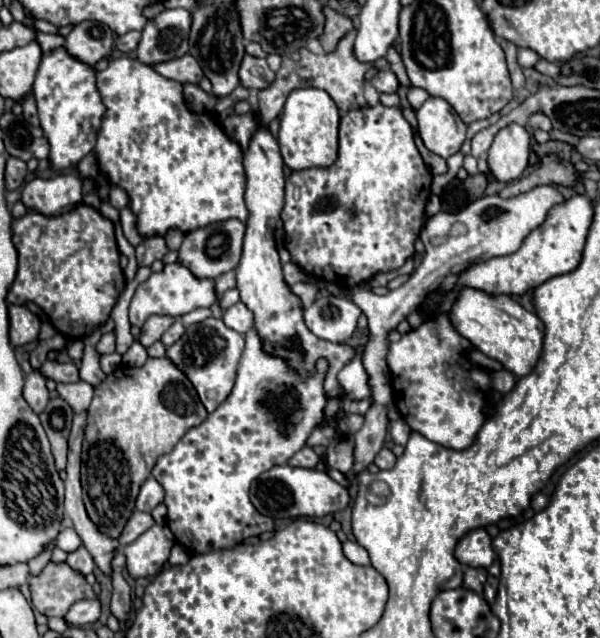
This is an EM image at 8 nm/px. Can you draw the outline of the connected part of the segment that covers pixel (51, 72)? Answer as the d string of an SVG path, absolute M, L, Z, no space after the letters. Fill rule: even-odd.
M63 46L45 52L41 58L41 66L33 84L33 96L39 108L41 128L49 140L49 158L55 170L69 168L77 164L85 154L95 148L95 138L101 126L101 118L105 114L105 106L99 98L99 90L95 86L95 68L79 62L79 58L71 58ZM89 120L91 128L83 130L83 122Z

